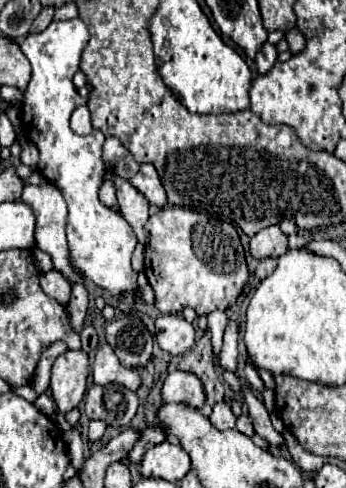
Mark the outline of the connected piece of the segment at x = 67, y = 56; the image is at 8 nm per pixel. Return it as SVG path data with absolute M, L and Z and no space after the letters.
M77 17L77 19L69 19L69 21L53 21L45 31L41 33L29 33L25 37L25 41L21 43L21 51L25 53L25 57L31 61L33 67L33 75L29 81L29 87L25 91L23 97L23 107L21 107L21 121L25 125L25 131L29 135L29 139L35 143L35 147L39 149L39 173L53 183L65 197L67 207L69 207L69 219L67 219L67 241L69 241L69 251L73 257L75 267L81 271L81 275L85 279L91 279L95 285L99 285L101 289L109 291L113 299L121 301L127 293L137 291L137 273L131 267L131 253L137 245L137 237L135 231L131 229L131 225L123 219L123 215L111 207L105 207L99 201L99 187L105 181L105 161L103 161L103 141L105 135L101 131L93 131L91 135L77 135L73 133L73 129L69 127L69 117L73 113L73 109L81 107L87 103L87 97L81 97L77 87L73 85L73 75L79 71L79 63L81 63L81 53L85 49L89 41L89 31L87 25Z

